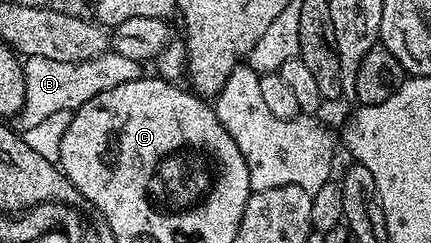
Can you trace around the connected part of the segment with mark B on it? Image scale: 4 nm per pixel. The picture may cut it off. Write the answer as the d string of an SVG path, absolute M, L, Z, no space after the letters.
M107 51L93 59L78 63L59 62L54 58L32 55L23 61L24 81L26 82L26 98L23 100L23 110L18 114L19 127L30 129L36 123L41 123L48 115L61 110L76 111L82 105L98 95L122 85L143 79L143 63L139 60L123 57L114 51Z

